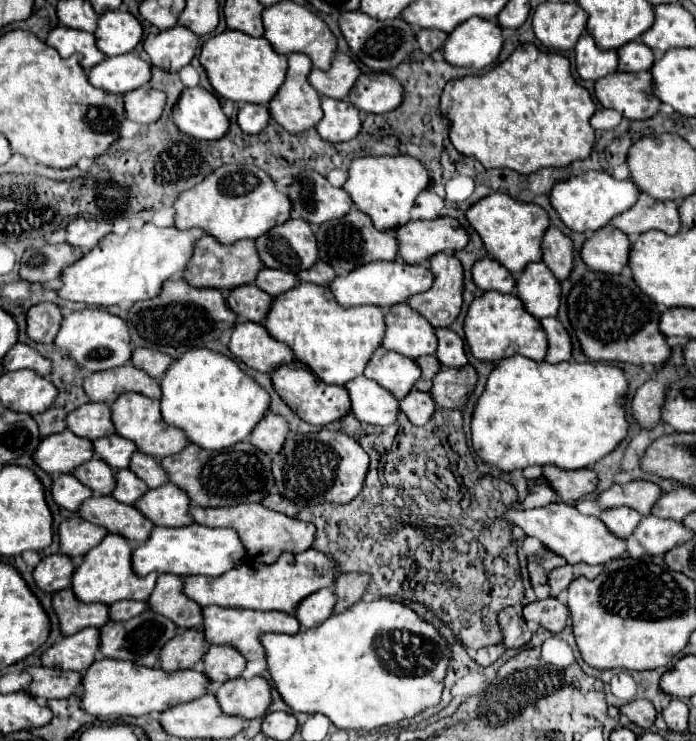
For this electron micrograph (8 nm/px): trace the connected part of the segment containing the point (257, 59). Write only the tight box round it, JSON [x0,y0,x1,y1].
[200,30,288,104]

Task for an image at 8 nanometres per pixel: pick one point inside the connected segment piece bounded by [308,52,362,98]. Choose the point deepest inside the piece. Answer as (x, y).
(335, 83)

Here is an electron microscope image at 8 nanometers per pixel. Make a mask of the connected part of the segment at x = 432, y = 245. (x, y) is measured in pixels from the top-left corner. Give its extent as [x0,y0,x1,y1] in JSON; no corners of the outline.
[396,218,468,264]

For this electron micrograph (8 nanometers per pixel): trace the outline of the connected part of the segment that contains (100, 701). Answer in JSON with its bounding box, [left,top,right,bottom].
[80,658,210,716]

